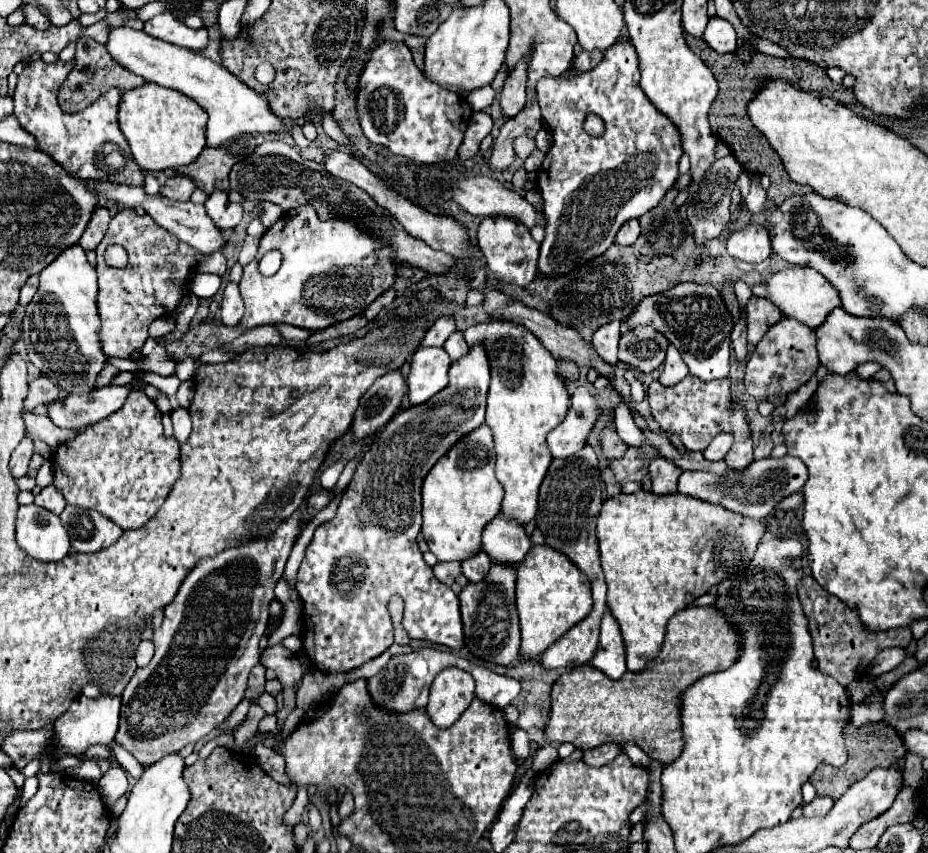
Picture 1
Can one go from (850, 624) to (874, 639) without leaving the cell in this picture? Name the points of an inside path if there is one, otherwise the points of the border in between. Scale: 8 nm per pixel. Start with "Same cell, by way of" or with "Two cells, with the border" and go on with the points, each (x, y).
Same cell, by way of (860, 637)

